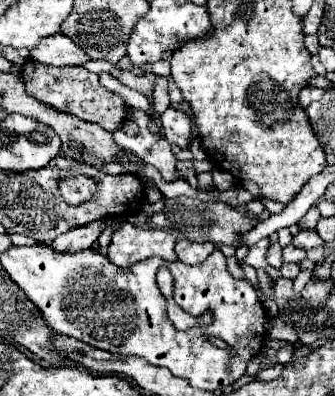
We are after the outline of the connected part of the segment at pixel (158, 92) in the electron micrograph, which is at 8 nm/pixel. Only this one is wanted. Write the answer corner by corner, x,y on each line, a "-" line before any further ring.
160,77
154,85
154,107
158,113
166,111
170,105
170,97
168,97
168,85
166,85
166,79

